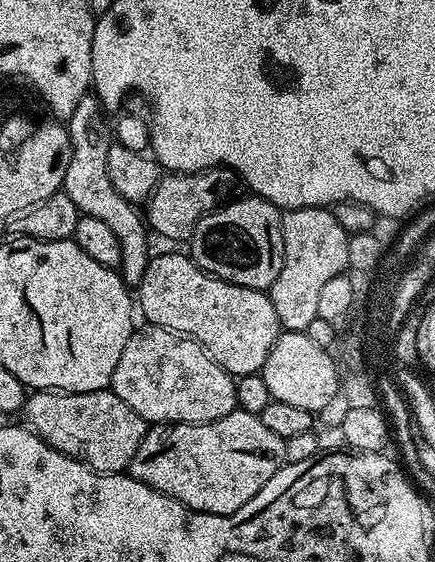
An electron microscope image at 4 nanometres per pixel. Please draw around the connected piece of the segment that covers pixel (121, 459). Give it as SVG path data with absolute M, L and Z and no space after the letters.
M112 389L92 391L91 393L66 393L66 391L33 391L26 398L23 408L24 426L35 432L47 445L51 445L59 453L72 459L86 463L93 471L106 475L116 475L128 468L135 457L135 449L139 449L139 441L143 441L147 424L127 401L123 401Z

